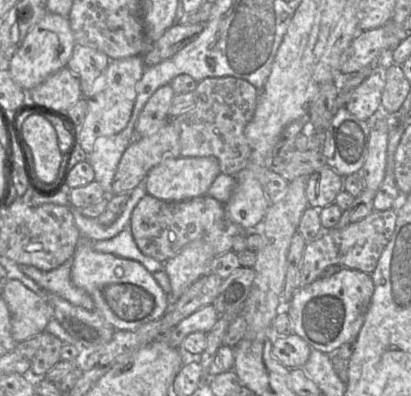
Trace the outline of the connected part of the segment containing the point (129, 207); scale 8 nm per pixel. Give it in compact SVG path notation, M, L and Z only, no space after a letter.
M143 184L136 186L128 198L124 210L116 221L109 225L101 225L96 218L88 218L81 213L82 208L71 207L75 224L80 231L80 236L85 240L100 241L111 239L119 234L130 221L132 211L138 201L146 194Z

